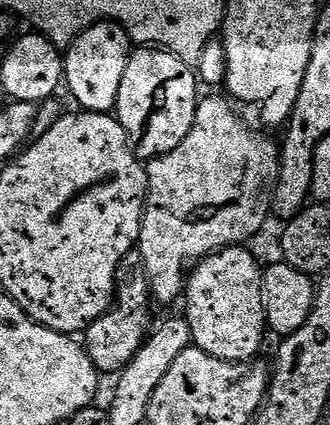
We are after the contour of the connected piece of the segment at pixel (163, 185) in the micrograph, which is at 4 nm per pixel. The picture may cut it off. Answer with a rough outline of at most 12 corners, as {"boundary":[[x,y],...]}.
{"boundary":[[203,96],[146,165],[136,252],[157,304],[272,217],[279,146]]}

